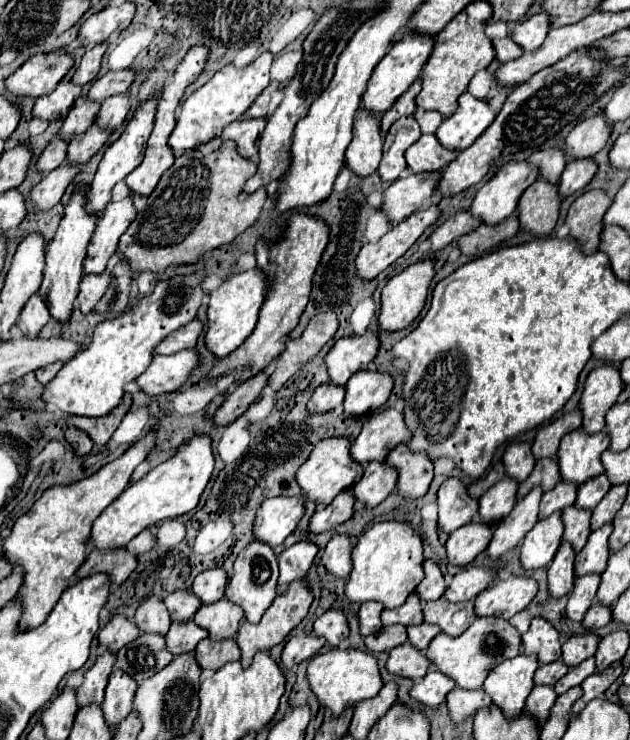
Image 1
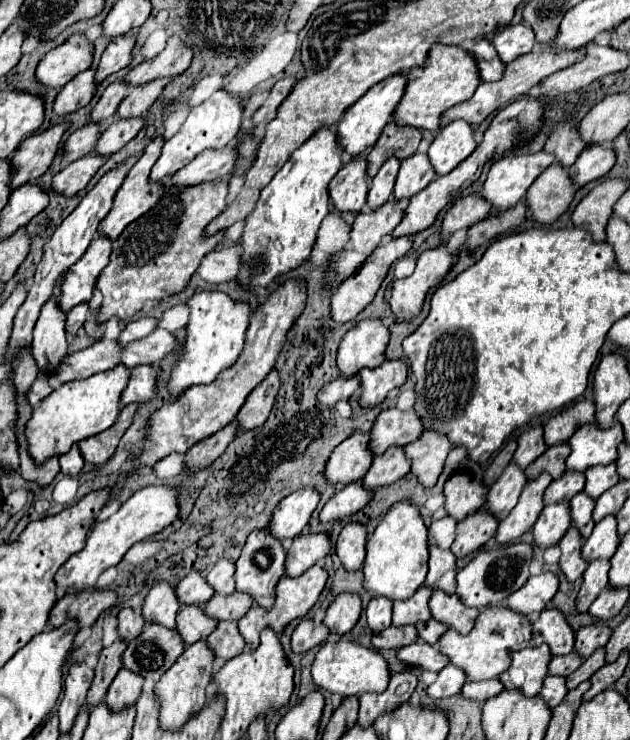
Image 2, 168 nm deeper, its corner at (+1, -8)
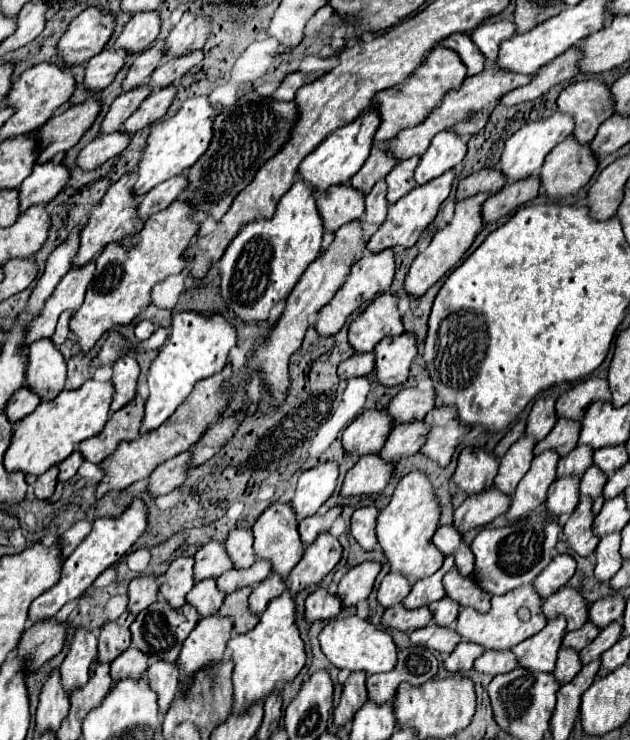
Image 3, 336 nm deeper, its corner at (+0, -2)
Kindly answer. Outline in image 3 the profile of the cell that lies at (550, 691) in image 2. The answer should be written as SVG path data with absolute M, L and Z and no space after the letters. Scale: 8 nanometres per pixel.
M562 648L558 652L558 660L556 660L556 668L554 668L554 678L558 680L560 686L566 686L578 672L580 672L582 664L580 664L580 658L578 658L578 652L576 650L570 650L570 648Z

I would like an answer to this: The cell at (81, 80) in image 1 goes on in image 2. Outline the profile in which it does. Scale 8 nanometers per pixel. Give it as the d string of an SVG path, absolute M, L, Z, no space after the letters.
M127 32L123 36L115 36L111 44L105 48L99 68L97 68L97 80L103 82L109 74L119 72L121 68L127 68L133 60L133 48L137 42L137 32Z

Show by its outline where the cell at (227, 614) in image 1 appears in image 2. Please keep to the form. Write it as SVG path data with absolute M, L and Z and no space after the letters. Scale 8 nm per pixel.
M245 592L215 594L207 604L205 612L217 620L239 620L253 604L253 598Z

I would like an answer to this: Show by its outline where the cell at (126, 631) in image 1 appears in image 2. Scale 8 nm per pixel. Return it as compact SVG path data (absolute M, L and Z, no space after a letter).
M123 608L119 612L119 636L123 636L123 640L133 640L135 636L139 636L139 632L145 626L145 620L141 614L137 614L133 608Z

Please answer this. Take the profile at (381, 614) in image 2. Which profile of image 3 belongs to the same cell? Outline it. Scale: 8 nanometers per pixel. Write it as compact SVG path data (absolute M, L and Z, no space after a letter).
M388 574L382 582L380 582L380 588L378 588L378 604L382 608L388 608L388 606L396 606L396 602L402 602L408 592L410 592L410 582L402 576L402 574Z

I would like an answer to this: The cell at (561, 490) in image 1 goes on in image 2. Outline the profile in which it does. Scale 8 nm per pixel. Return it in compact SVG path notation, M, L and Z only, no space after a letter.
M565 472L561 478L553 480L545 490L545 504L569 500L569 496L575 496L585 486L585 474L583 472Z

